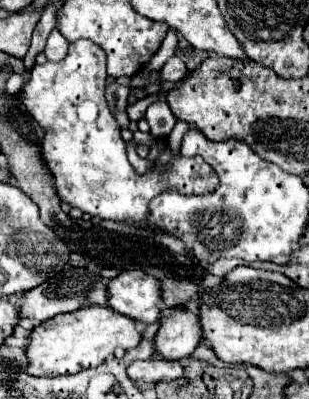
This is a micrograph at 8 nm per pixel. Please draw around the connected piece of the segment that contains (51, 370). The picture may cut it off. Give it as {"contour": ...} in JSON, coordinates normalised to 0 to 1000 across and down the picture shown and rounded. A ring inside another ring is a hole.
{"contour":[[[288,764],[249,774],[243,784],[184,789],[152,799],[100,825],[81,885],[94,900],[87,935],[120,945],[178,945],[178,940],[236,940],[288,920],[327,915],[346,890],[359,890],[379,870],[430,875],[456,855],[456,830],[430,799],[372,784],[353,769]]]}

